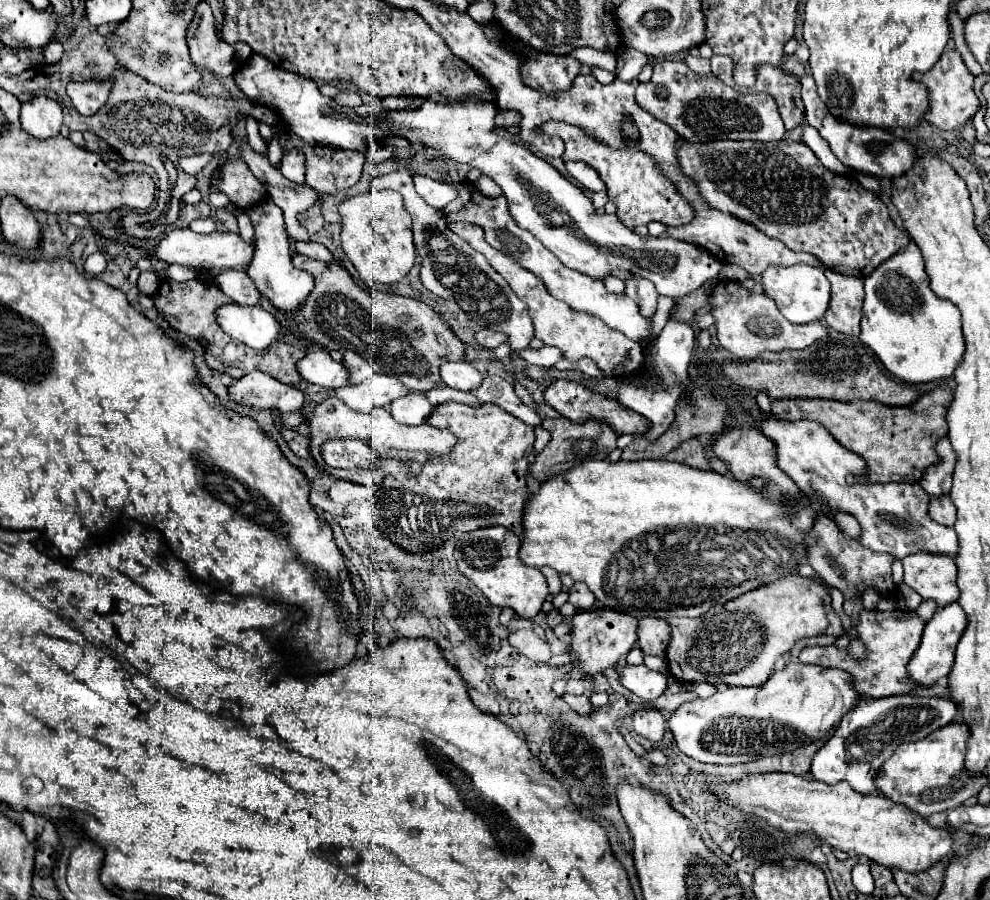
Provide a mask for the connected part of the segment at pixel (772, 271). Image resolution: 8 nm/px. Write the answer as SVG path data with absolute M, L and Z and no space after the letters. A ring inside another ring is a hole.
M795 264L795 266L771 266L769 270L763 270L761 274L761 284L763 284L763 292L767 296L771 296L779 310L783 312L783 316L789 322L795 324L805 324L805 322L813 322L825 316L825 310L829 308L829 280L825 278L825 270L823 268L813 268L813 266L805 266L805 264Z

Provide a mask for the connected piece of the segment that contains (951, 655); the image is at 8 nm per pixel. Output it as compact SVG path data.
M951 602L951 606L943 606L933 614L925 626L921 646L909 662L909 676L915 678L915 682L931 688L941 678L947 678L955 660L955 646L959 642L959 634L963 634L963 626L967 626L967 618L963 618L963 608L957 602Z

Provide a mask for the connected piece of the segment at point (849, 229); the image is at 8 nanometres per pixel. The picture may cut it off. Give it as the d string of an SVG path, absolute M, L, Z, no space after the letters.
M677 140L677 162L681 174L691 178L701 198L711 204L711 208L727 212L747 224L753 224L771 238L781 240L795 252L809 252L817 256L827 268L855 276L867 278L881 262L895 256L901 248L909 244L905 232L893 222L885 202L871 190L865 190L853 176L841 176L827 170L819 158L803 142L781 140L781 142L687 142Z

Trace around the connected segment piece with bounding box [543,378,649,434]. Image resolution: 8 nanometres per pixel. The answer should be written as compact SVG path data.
M565 378L553 380L553 382L547 386L543 398L545 398L545 402L547 402L551 408L555 408L559 414L563 414L565 418L569 418L569 420L573 420L573 422L579 422L579 424L585 422L585 420L589 420L589 418L593 418L593 420L603 420L603 422L607 422L609 426L613 426L619 434L643 434L643 432L649 428L647 420L645 420L643 416L639 416L637 412L627 410L627 408L623 408L617 400L613 400L613 398L609 398L609 396L603 396L603 394L599 394L599 392L593 392L593 390L585 388L583 384L573 382L573 380L565 380Z

